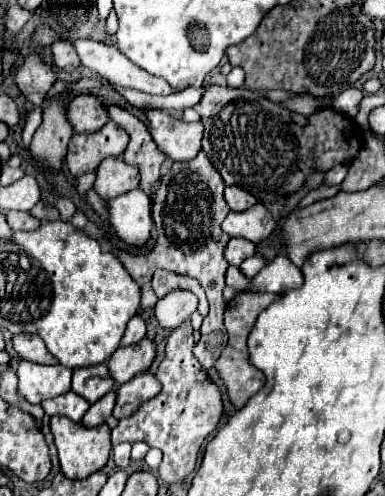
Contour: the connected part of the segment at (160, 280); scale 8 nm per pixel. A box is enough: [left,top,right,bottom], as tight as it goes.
[152,269,209,317]

